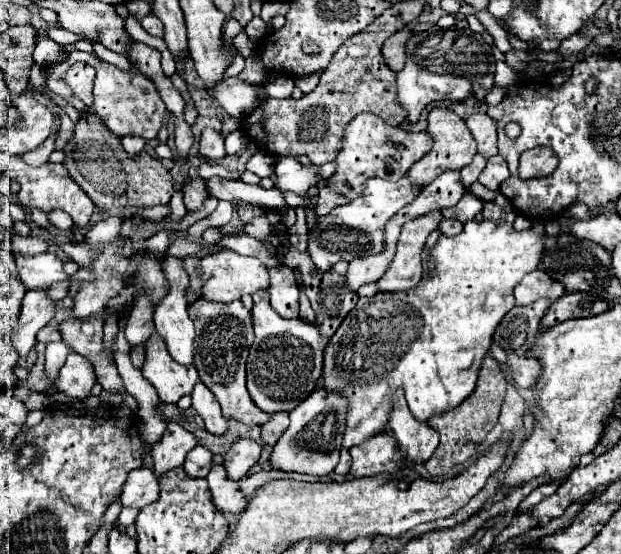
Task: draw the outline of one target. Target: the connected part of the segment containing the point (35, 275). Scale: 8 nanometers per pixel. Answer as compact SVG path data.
M48 251L34 255L34 257L16 255L16 263L18 263L18 271L20 271L20 281L26 285L26 289L50 287L58 281L68 279L62 259Z

